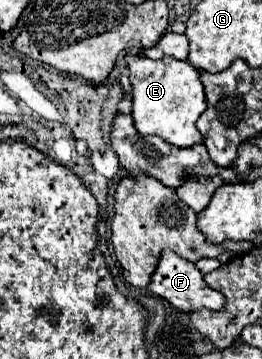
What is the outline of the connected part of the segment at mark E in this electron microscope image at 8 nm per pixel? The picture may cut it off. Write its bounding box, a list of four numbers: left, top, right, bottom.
[126,56,206,148]

